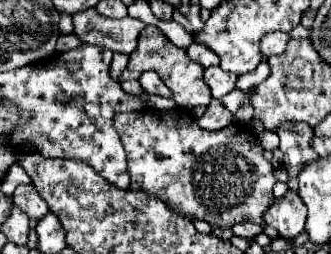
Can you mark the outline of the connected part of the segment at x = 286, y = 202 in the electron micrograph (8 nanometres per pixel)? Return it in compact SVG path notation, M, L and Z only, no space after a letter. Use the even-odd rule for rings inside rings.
M292 189L286 191L284 197L276 199L264 215L264 223L272 225L280 237L296 237L306 225L306 205L300 195Z

